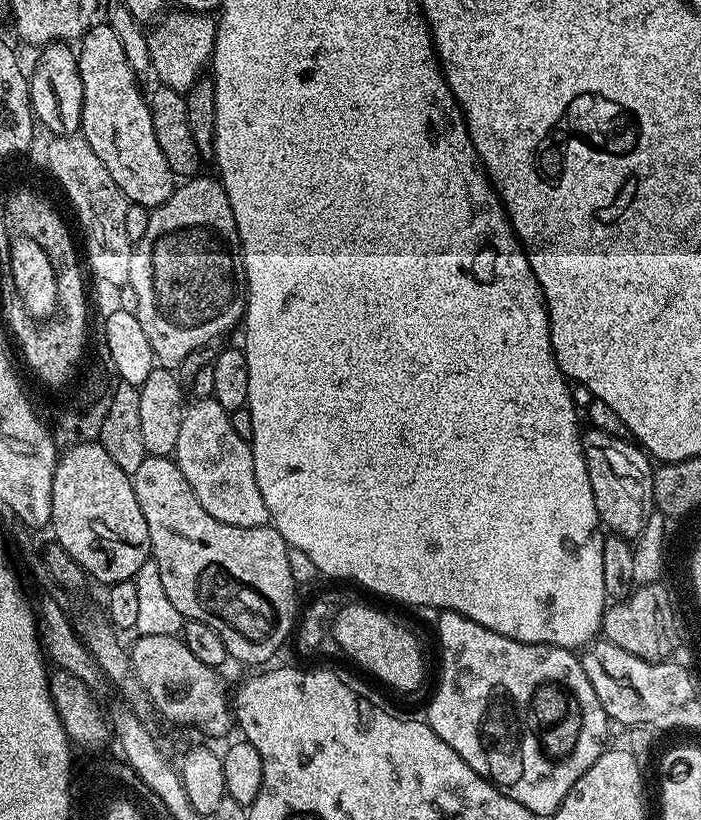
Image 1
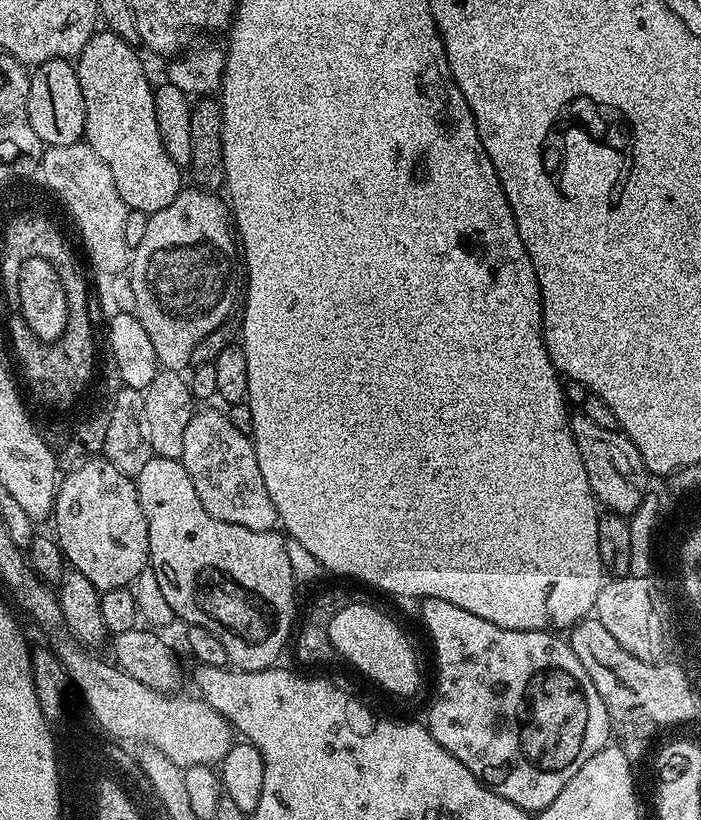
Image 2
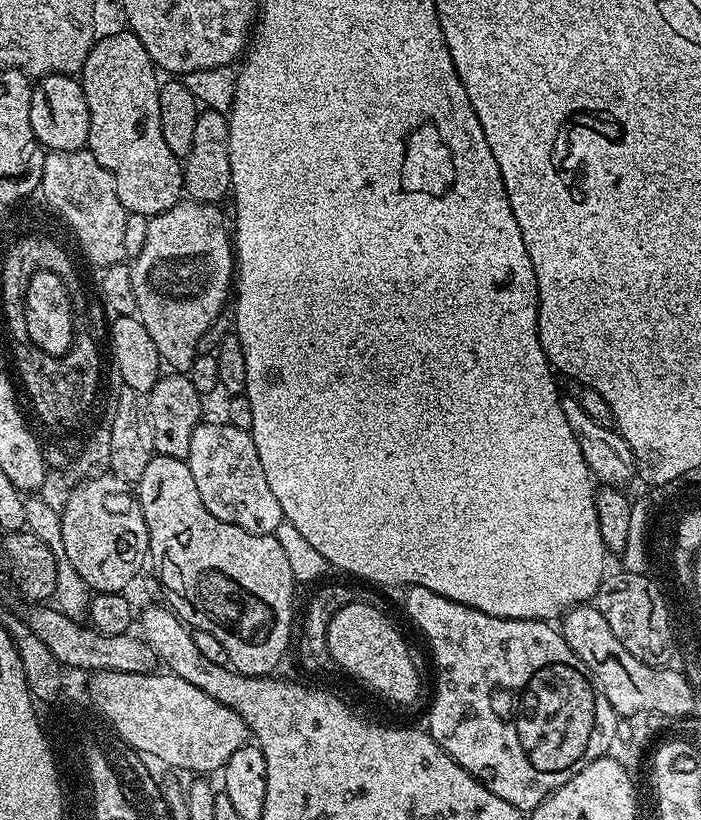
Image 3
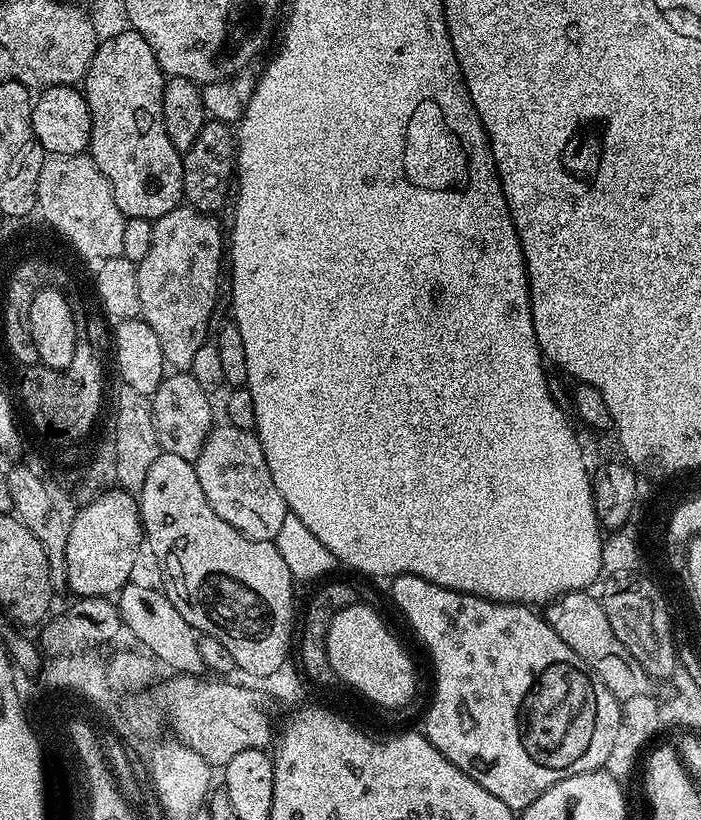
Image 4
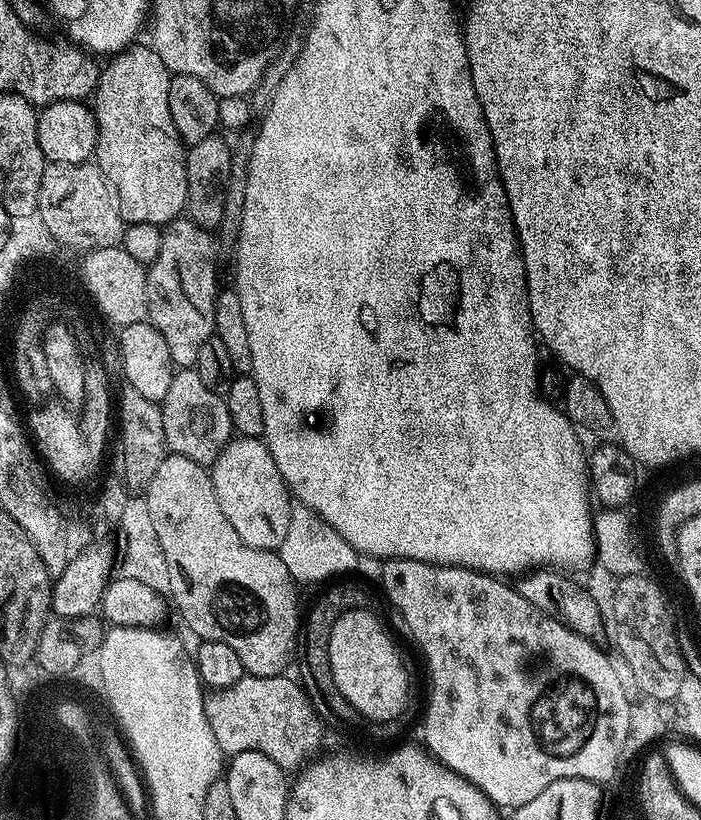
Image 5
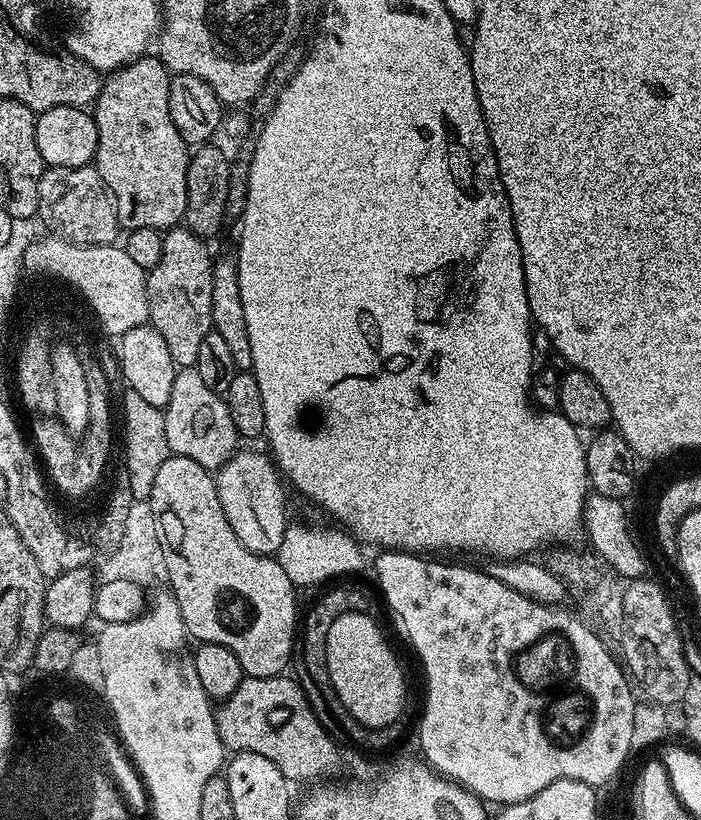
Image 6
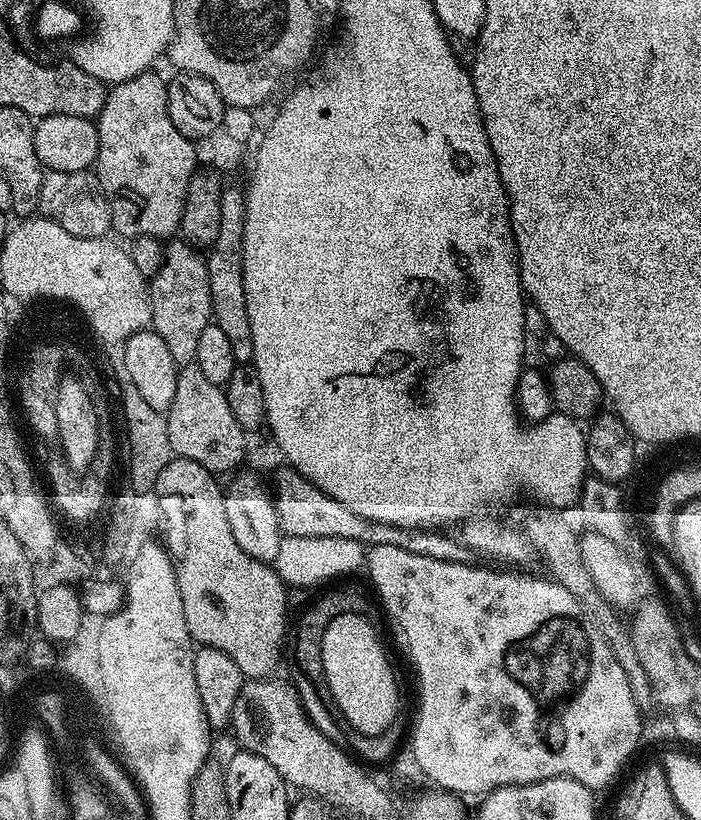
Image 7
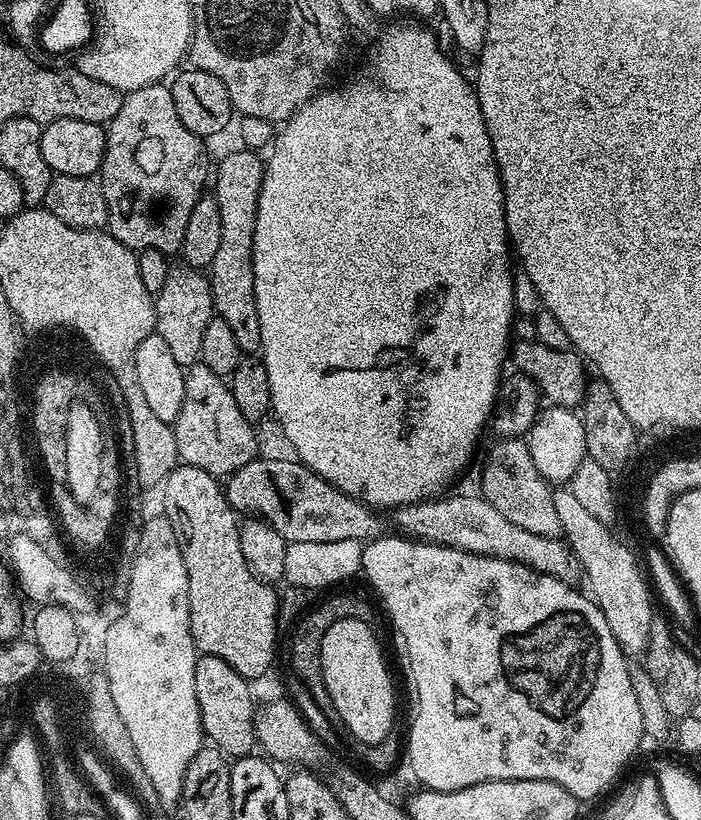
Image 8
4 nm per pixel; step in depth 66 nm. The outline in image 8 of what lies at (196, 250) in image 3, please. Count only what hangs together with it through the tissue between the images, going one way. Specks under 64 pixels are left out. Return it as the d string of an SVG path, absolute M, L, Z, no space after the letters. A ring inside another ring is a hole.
M187 266L169 267L166 282L162 290L155 293L156 332L166 341L166 346L178 362L178 366L187 369L200 360L202 334L214 318L212 307L212 285L203 271Z

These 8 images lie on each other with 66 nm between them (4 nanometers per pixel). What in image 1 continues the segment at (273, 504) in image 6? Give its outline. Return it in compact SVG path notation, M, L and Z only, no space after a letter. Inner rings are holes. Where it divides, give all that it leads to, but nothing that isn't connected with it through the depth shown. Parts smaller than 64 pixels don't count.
M200 398L189 403L184 410L182 430L178 430L178 446L174 459L178 470L186 474L186 482L190 482L190 490L198 494L198 502L202 502L206 514L214 514L218 522L226 522L230 526L243 528L263 528L270 517L266 510L266 502L262 502L262 490L258 490L258 482L254 478L254 458L251 443L238 438L232 425L232 417L214 398Z

